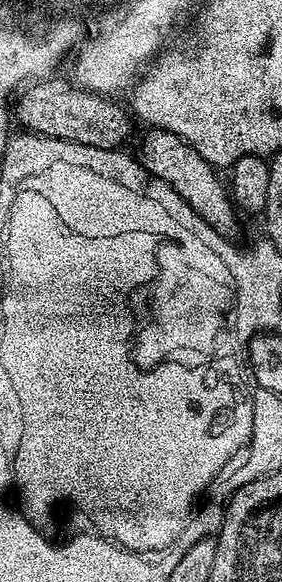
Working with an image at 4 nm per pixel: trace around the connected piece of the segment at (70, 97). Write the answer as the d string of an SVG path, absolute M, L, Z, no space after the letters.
M47 83L47 86L32 88L24 96L20 117L25 132L115 151L125 146L123 143L131 137L134 124L133 116L116 102L115 98L99 95L96 91L83 95L60 83Z

